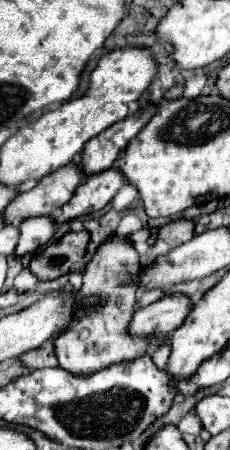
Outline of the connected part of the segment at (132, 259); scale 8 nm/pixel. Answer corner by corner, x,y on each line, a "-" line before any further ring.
112,236
106,240
94,254
94,258
88,262
84,270
84,284
78,292
80,298
98,296
100,302
94,308
78,308
74,314
72,324
64,332
58,334
54,346
56,346
56,358
60,362
60,368
72,372
72,374
92,374
96,370
108,368
110,364
118,364
124,360
134,360
136,356
146,354
150,346
160,344
158,340
136,340
128,336
128,322
134,314
134,302
136,302
136,286
130,284
130,274
140,274
142,264
140,256
132,246
128,246
128,240

